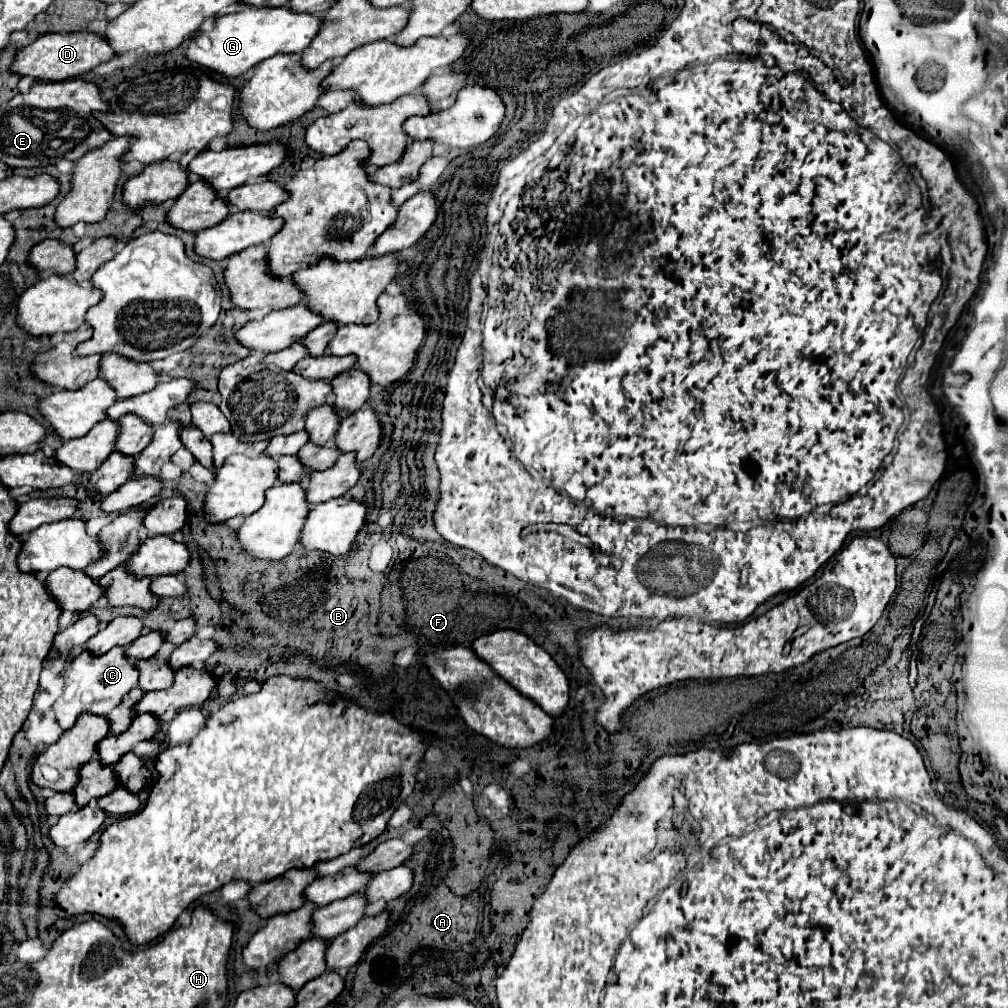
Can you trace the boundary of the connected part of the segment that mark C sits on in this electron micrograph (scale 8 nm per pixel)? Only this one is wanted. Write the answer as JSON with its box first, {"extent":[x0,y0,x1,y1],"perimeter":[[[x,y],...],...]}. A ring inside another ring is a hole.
{"extent":[52,647,138,729],"perimeter":[[[114,647],[106,655],[92,657],[90,653],[78,655],[70,669],[66,671],[66,683],[62,689],[62,695],[52,705],[52,711],[56,715],[56,721],[62,729],[68,729],[74,725],[78,715],[92,713],[92,715],[106,715],[112,711],[120,699],[134,689],[138,683],[138,669],[124,657],[124,647]],[[92,691],[98,691],[98,695],[92,695]]]}

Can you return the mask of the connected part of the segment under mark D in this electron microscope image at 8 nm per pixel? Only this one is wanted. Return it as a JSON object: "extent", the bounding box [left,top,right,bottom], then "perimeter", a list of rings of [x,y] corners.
{"extent":[10,31,114,81],"perimeter":[[[80,31],[80,33],[48,33],[40,35],[34,43],[16,51],[10,73],[20,77],[34,77],[38,81],[64,81],[82,73],[88,73],[100,63],[106,63],[114,57],[112,47],[102,39],[102,35]]]}

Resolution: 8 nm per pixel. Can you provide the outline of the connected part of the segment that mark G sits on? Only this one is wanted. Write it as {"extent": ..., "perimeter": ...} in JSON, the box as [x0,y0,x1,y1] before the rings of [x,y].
{"extent":[184,7,322,77],"perimeter":[[[248,7],[238,13],[218,17],[210,31],[200,31],[184,51],[184,57],[222,77],[240,77],[256,63],[278,53],[298,55],[320,31],[322,17],[310,13],[294,13],[288,7]]]}

